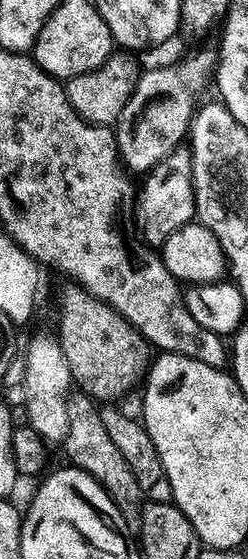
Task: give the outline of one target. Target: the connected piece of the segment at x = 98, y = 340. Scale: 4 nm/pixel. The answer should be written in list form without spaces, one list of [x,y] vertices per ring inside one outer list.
[[[72,288],[64,298],[64,307],[60,310],[60,334],[58,341],[62,352],[66,356],[66,364],[70,364],[73,383],[83,393],[108,404],[113,400],[120,400],[124,393],[147,375],[150,365],[150,347],[144,339],[118,311],[110,308],[105,302],[99,302],[95,296],[83,288]]]

